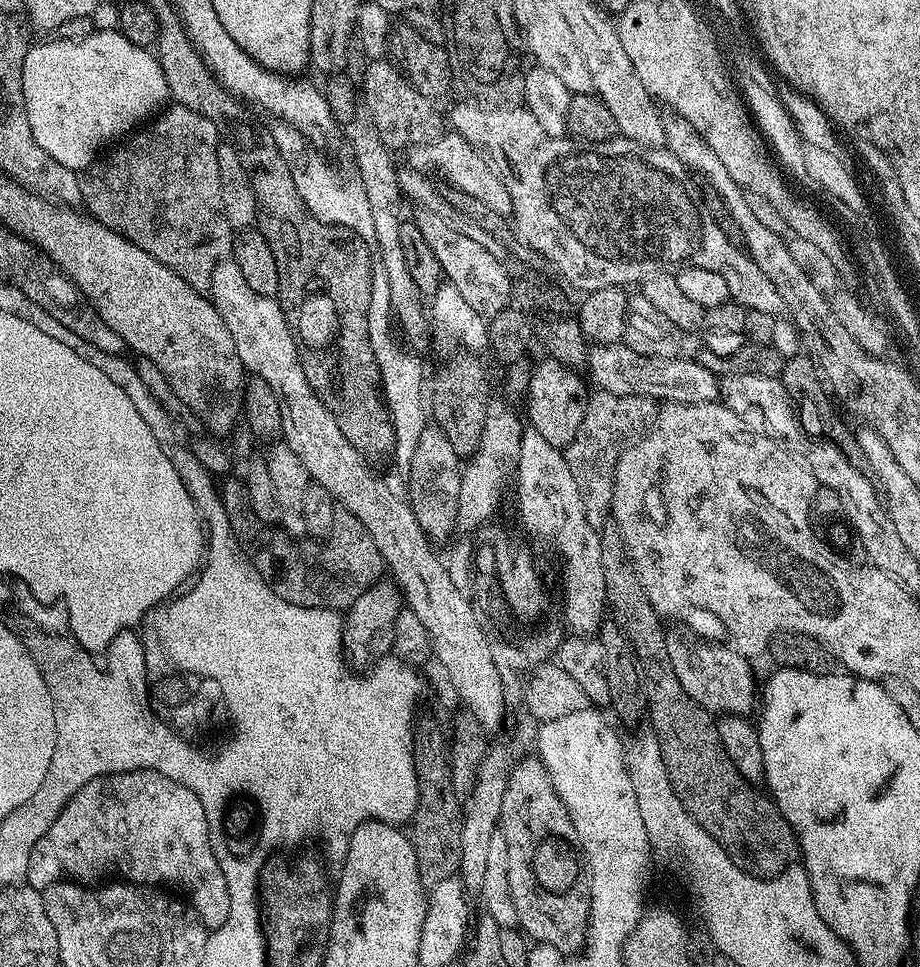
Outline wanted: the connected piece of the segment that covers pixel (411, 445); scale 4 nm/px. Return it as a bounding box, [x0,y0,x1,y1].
[368,262,426,466]

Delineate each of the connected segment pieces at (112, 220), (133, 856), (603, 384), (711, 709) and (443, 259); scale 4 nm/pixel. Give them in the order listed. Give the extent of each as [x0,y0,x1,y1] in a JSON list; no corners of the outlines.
[[79,106,234,290],[26,768,230,930],[589,344,720,404],[667,635,754,716],[414,207,514,318]]

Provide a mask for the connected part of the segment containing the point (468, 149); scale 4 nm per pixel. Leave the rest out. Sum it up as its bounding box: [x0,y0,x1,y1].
[405,130,512,215]

